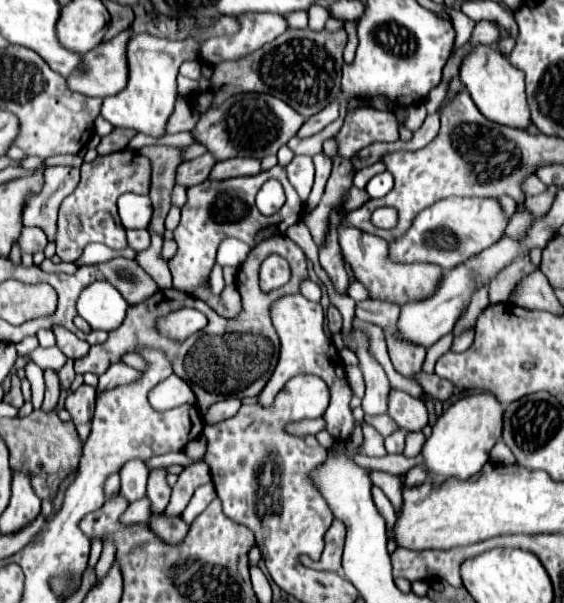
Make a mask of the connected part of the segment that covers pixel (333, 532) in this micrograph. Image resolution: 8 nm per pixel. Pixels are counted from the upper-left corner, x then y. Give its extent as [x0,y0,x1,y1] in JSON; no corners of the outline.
[300,519,346,571]

